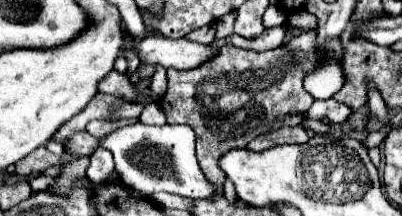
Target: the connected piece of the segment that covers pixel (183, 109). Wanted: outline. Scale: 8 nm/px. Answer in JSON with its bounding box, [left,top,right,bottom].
[161,32,321,192]

